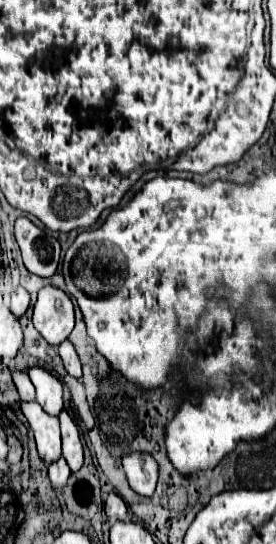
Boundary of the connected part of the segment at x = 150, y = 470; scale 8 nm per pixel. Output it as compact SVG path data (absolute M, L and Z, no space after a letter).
M129 453L123 457L127 481L139 495L151 497L159 477L159 465L149 453Z

